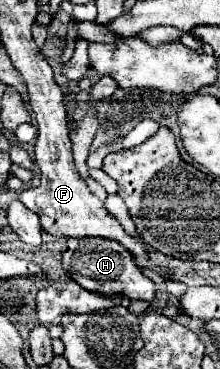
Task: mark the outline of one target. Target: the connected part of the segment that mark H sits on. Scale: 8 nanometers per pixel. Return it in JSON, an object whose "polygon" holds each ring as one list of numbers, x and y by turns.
{"polygon":[[69,238,65,242,63,250,63,270,77,280,85,290,101,292,101,294,115,294,121,292,129,300,147,300,151,302,155,298,155,282,139,270,135,256,125,250,119,242,113,242,109,238]]}

